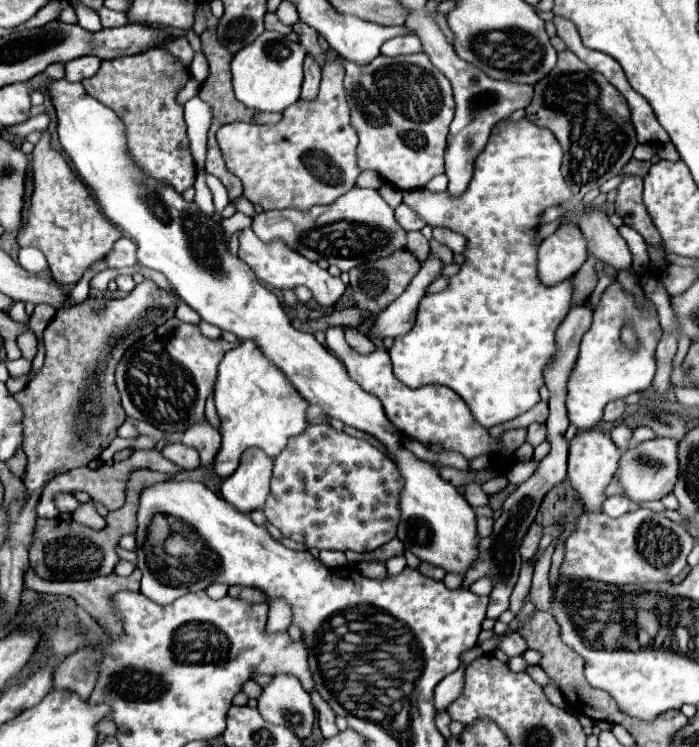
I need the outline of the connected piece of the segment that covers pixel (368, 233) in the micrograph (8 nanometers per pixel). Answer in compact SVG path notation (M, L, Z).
M354 187L346 195L324 207L316 205L308 211L282 209L258 213L252 221L252 231L264 243L280 239L306 259L326 259L340 271L350 271L364 261L388 257L396 249L406 247L406 231L396 223L394 209L380 197L376 189L360 187Z

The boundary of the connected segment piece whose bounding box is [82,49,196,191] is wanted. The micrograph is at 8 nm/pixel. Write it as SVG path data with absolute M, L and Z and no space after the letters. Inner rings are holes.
M150 49L132 57L102 61L98 73L82 81L88 95L108 105L126 123L134 161L146 171L146 175L158 181L168 181L176 191L186 191L196 179L196 167L186 137L184 107L176 101L176 95L186 81L188 71L184 71L180 61L172 59L164 49Z

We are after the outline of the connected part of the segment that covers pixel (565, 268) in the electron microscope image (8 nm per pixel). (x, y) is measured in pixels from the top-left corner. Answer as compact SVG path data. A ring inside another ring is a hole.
M562 221L538 249L538 273L542 283L556 285L572 277L588 257L586 239L578 225Z

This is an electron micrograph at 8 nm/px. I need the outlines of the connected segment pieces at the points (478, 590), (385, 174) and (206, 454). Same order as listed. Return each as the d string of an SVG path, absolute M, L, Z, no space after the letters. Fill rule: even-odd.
M482 577L482 579L478 579L478 581L474 581L474 583L470 585L470 591L476 593L476 595L490 595L490 591L492 591L492 581L486 579L486 577Z
M426 53L386 57L378 55L366 67L358 67L354 63L344 63L344 89L350 105L352 127L358 133L358 167L360 171L374 171L386 183L396 185L402 191L424 187L434 175L444 173L444 151L446 151L446 135L450 121L454 117L454 97L450 81L444 73L432 67Z
M202 423L202 425L190 427L184 433L182 443L194 447L200 453L202 467L212 467L214 455L216 455L216 451L220 451L222 439L220 439L220 431L216 431L210 423Z

